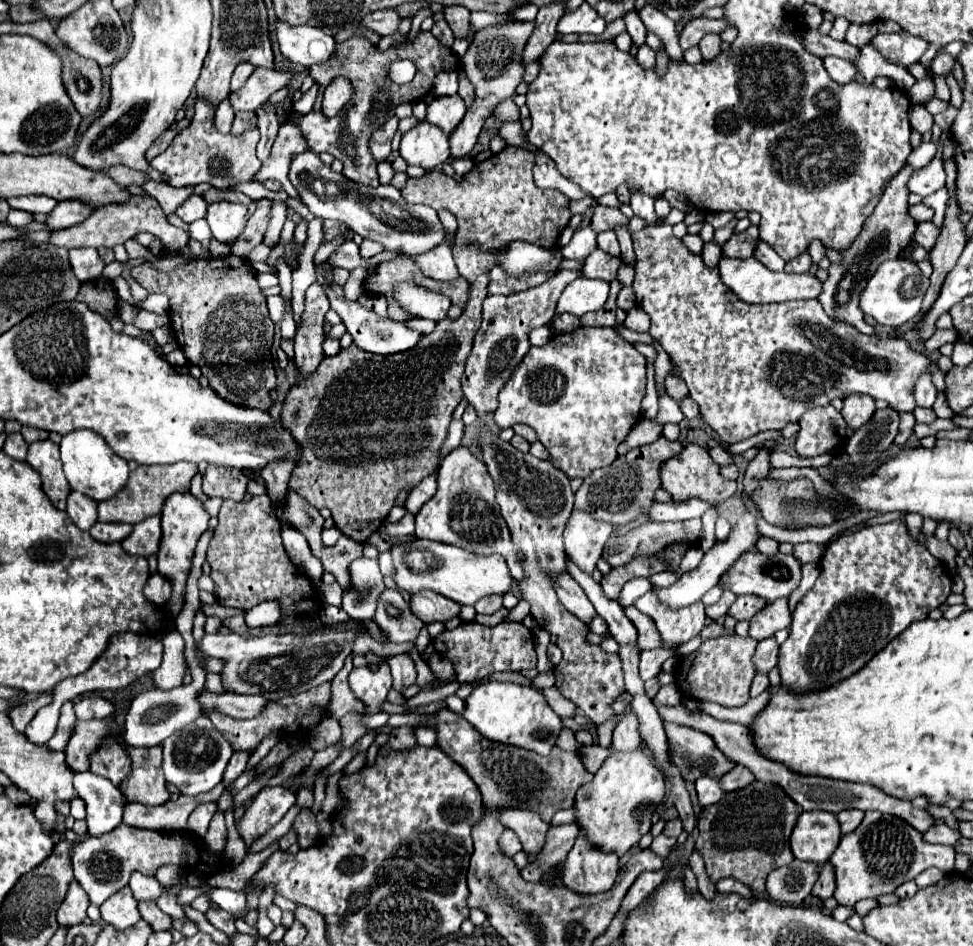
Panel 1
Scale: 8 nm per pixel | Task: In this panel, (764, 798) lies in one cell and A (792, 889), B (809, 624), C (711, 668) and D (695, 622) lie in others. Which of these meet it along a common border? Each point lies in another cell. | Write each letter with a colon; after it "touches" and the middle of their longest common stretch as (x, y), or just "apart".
A: touches (773, 870)
B: apart
C: apart
D: apart

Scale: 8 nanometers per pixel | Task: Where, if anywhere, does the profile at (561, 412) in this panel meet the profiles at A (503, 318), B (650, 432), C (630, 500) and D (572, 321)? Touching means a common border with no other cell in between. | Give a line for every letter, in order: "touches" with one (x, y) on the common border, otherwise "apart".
A: touches (509, 378)
B: touches (626, 436)
C: touches (600, 467)
D: touches (567, 332)

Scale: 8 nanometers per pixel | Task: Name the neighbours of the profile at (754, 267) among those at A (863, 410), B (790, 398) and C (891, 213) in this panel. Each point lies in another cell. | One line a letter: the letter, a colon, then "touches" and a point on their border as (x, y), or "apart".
A: apart
B: touches (756, 303)
C: touches (822, 290)

